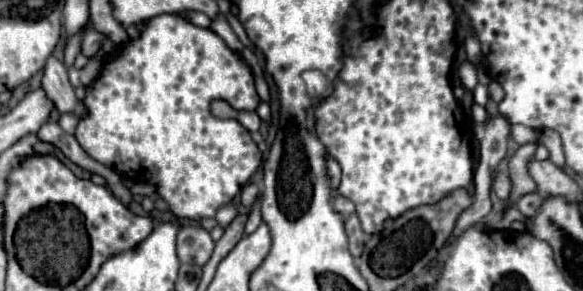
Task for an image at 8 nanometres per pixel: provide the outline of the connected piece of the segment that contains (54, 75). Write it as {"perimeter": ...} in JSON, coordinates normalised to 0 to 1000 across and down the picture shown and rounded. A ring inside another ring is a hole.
{"perimeter":[[[91,189],[77,210],[70,299],[81,326],[81,340],[91,354],[91,368],[98,354],[98,381],[125,381],[139,402],[139,395],[146,395],[146,368],[142,368],[142,354],[132,347],[132,333],[125,320],[125,299],[115,265],[115,230],[98,223],[98,216],[105,216],[105,210],[94,203]]]}

